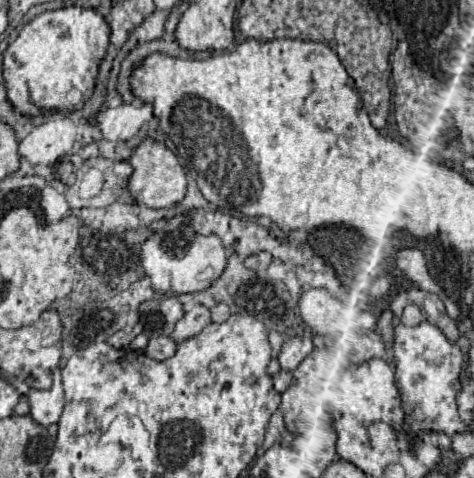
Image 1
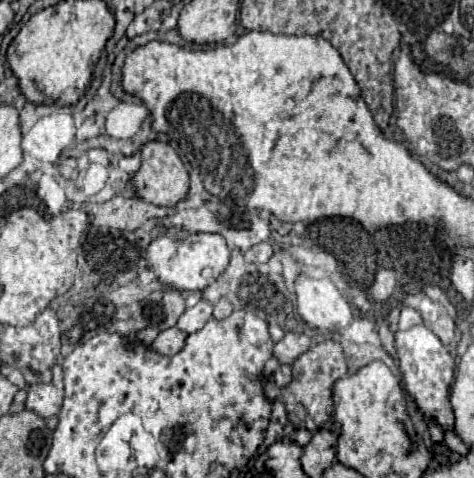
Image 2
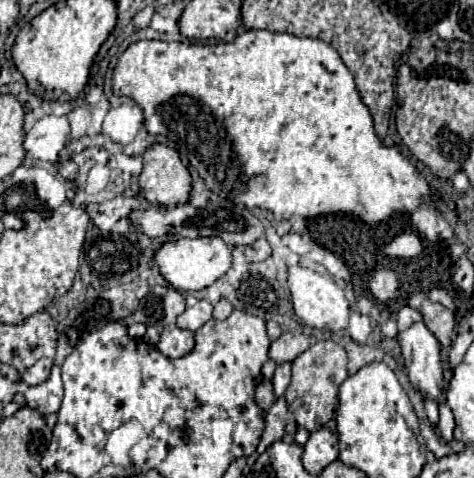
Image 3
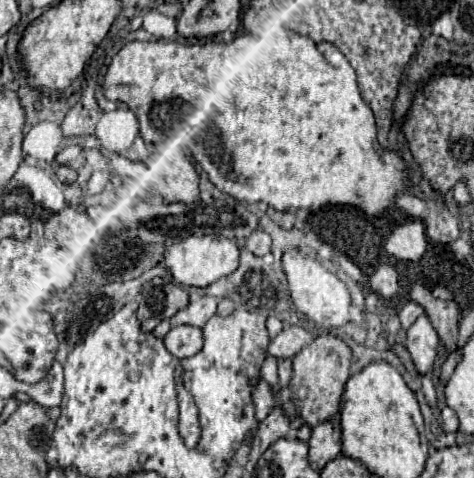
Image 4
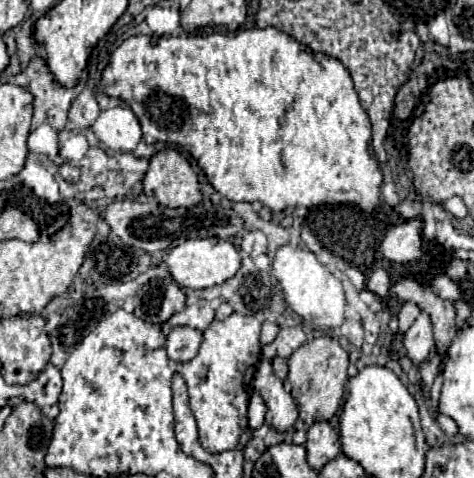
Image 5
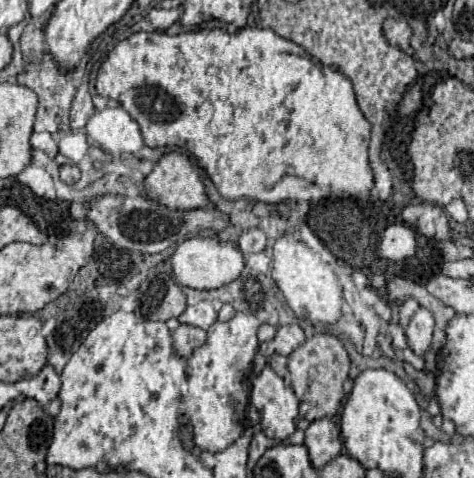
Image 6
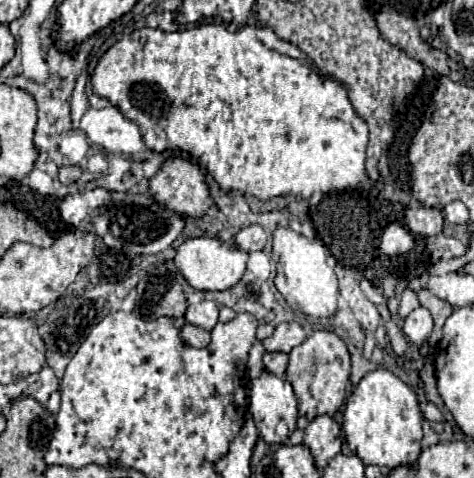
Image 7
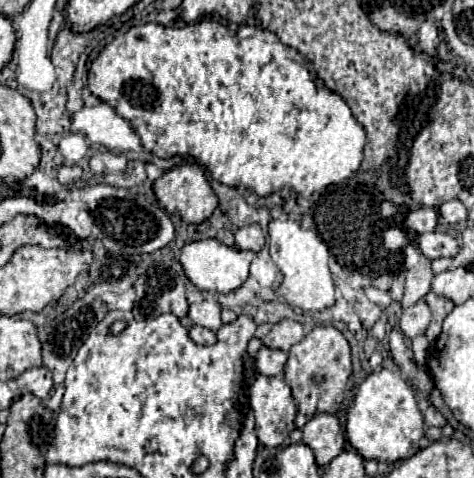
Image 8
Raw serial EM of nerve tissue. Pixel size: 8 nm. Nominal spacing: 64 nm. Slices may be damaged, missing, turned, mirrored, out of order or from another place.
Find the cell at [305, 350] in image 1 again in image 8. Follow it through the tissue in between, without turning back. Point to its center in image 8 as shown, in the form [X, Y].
[287, 332]

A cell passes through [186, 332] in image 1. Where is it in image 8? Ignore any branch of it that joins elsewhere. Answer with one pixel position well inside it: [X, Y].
[207, 314]

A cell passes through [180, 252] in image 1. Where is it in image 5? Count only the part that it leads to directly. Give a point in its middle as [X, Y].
[200, 263]

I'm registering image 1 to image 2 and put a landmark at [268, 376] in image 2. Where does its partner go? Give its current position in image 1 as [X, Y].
[266, 381]

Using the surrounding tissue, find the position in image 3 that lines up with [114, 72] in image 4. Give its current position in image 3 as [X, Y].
[117, 69]

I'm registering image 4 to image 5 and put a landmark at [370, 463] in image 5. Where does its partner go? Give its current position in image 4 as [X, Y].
[373, 460]

